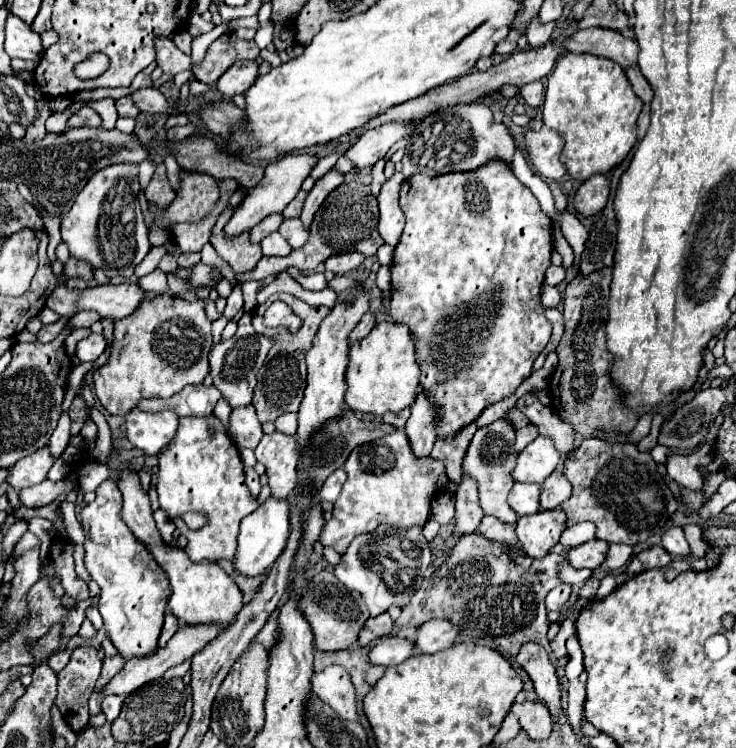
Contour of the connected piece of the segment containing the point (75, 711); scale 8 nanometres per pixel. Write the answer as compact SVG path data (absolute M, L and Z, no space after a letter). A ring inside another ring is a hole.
M82 644L72 652L68 666L58 672L58 696L54 704L74 732L80 732L88 724L88 698L94 692L100 666L96 648Z

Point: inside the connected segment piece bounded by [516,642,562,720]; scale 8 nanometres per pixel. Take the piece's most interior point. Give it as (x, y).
(532, 657)

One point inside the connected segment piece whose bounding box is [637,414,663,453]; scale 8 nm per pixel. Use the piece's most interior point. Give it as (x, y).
(647, 443)

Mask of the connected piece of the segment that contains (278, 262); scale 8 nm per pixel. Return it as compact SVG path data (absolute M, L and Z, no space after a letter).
M354 180L354 182L342 182L320 206L320 210L314 214L314 220L310 224L310 240L306 246L294 249L290 255L286 257L268 257L263 256L256 268L251 272L236 275L236 282L241 285L244 281L258 280L261 281L269 276L276 276L284 272L289 267L295 267L300 272L308 272L314 270L320 262L328 260L334 254L340 252L352 252L358 250L362 252L366 258L374 256L376 250L384 244L384 240L378 234L378 202L372 196L372 192L368 190L368 186L364 186L362 182Z

